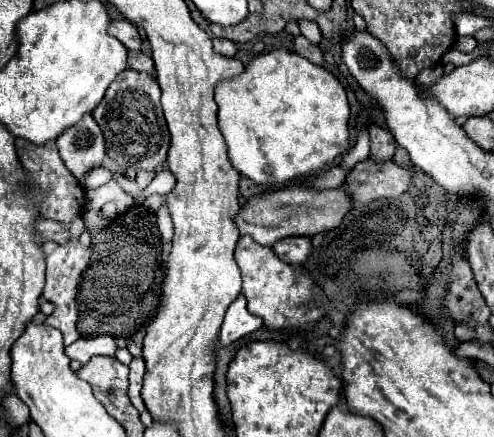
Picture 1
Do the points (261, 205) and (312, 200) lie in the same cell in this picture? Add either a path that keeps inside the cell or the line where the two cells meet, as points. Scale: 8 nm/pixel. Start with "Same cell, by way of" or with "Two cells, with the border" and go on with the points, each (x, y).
Same cell, by way of (287, 211), (305, 206)

